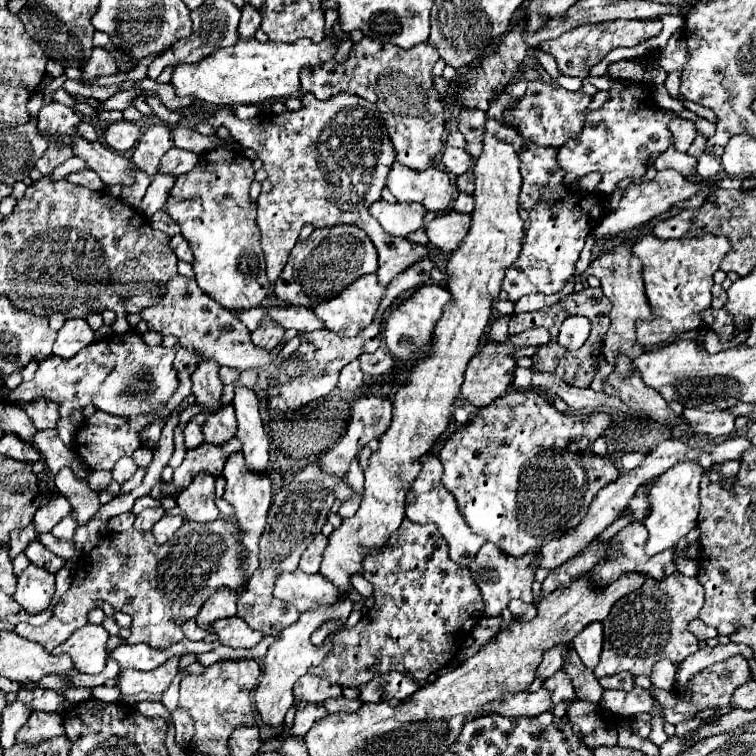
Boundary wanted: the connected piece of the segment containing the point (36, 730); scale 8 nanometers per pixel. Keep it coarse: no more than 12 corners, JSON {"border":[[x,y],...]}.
{"border":[[31,712],[15,742],[37,746],[63,736],[61,714]]}

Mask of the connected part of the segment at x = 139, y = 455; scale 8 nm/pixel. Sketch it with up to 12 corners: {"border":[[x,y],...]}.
{"border":[[141,447],[132,458],[138,467],[148,467],[153,451]]}

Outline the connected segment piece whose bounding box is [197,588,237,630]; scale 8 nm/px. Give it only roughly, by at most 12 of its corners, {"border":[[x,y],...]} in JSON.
{"border":[[227,588],[209,596],[197,624],[211,630],[217,618],[237,612],[237,592]]}

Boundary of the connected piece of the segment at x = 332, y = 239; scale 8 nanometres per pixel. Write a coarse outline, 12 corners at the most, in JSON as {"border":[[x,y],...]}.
{"border":[[357,224],[313,230],[275,282],[287,306],[313,308],[377,272]]}

